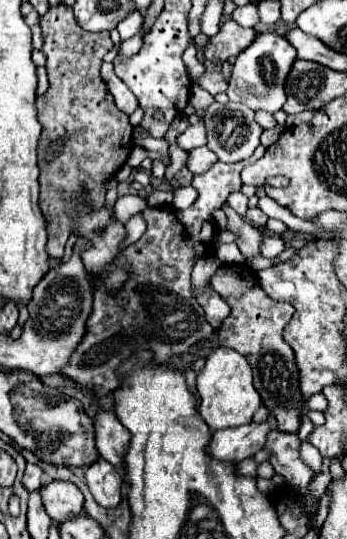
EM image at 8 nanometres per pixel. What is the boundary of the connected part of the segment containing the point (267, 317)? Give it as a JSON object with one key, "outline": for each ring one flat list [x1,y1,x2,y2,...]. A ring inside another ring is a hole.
{"outline":[[221,265,211,279,211,287,229,303,231,313,217,331,221,347,231,347,245,355,253,369,255,389,259,391,265,407,277,419,281,431,297,433,299,415,305,411,305,401,299,399,299,369,295,365,293,349,283,341,281,333,293,317,291,303,273,301,259,285,257,275,247,265]]}

